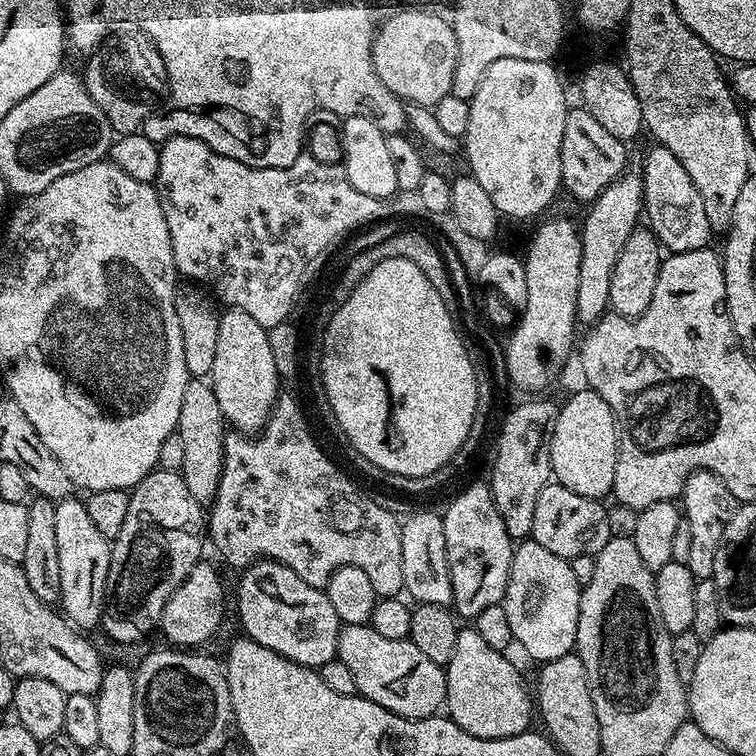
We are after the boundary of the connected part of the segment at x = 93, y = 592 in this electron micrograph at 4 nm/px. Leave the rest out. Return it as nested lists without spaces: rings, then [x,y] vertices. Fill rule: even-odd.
[[[69,498],[56,504],[55,520],[58,521],[58,578],[60,579],[59,607],[63,615],[77,629],[88,630],[101,623],[104,615],[104,595],[108,589],[108,571],[112,561],[112,546],[110,540],[104,537],[98,526],[94,524],[83,499]]]

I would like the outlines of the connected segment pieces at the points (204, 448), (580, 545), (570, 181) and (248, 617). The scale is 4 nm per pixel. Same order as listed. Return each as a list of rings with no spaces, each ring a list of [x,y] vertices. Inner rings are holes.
[[[189,379],[182,393],[182,414],[178,414],[175,435],[182,438],[183,461],[179,473],[186,482],[186,490],[190,490],[190,495],[202,506],[211,505],[222,478],[226,421],[222,410],[218,410],[218,398],[214,398],[214,390],[207,379]]]
[[[555,482],[547,484],[542,494],[538,494],[530,538],[538,542],[538,546],[546,546],[550,554],[558,554],[569,562],[579,556],[597,556],[612,537],[608,508],[601,501],[582,498],[574,494],[574,490],[566,490],[566,486]]]
[[[583,106],[569,107],[566,114],[566,130],[562,134],[562,150],[560,151],[560,179],[563,191],[569,192],[576,200],[591,202],[602,194],[612,180],[620,177],[625,171],[628,152],[625,141],[614,138],[614,134],[606,134],[605,128]]]
[[[259,559],[250,564],[241,573],[241,580],[236,592],[238,618],[249,639],[282,654],[288,660],[296,661],[300,665],[319,668],[326,662],[335,659],[337,652],[337,634],[341,630],[341,622],[331,605],[327,591],[312,587],[308,582],[299,578],[294,570],[275,560]]]

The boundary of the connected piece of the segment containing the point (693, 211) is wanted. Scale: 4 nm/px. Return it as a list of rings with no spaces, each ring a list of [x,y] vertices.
[[[652,146],[648,152],[648,161],[642,167],[644,177],[644,211],[650,230],[660,241],[661,249],[673,252],[689,252],[709,247],[714,233],[710,226],[710,218],[706,218],[706,205],[702,202],[702,194],[690,182],[690,174],[670,154],[670,150]]]

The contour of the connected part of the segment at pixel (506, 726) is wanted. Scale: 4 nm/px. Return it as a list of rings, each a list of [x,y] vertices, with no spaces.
[[[461,627],[458,642],[454,642],[454,654],[446,666],[448,695],[446,712],[452,721],[466,734],[501,740],[518,736],[529,731],[528,724],[534,720],[534,704],[530,692],[524,689],[525,677],[510,662],[506,662],[503,652],[494,650],[480,637],[475,627]]]

